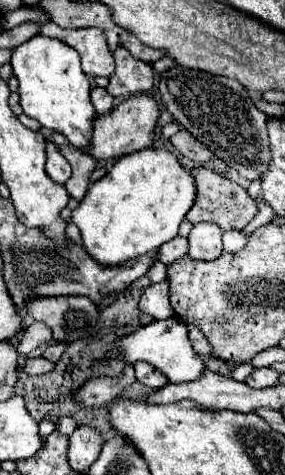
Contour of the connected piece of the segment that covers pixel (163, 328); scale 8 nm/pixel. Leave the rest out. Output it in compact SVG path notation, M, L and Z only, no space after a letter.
M168 318L168 320L154 320L148 326L142 326L138 332L132 332L128 336L118 338L116 342L116 354L124 360L128 360L130 364L144 360L150 366L154 366L156 370L160 370L170 382L178 384L178 382L188 382L200 376L200 372L204 372L204 360L194 352L192 342L188 338L188 328L186 324L182 324L182 320L178 318Z

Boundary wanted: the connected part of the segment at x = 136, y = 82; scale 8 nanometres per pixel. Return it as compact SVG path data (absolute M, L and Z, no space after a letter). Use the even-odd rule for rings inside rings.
M116 48L116 70L110 76L108 92L114 98L128 98L134 94L142 94L154 86L152 66L130 56L126 48Z

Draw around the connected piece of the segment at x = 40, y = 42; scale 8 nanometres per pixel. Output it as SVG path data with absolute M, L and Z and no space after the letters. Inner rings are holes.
M36 36L14 48L10 62L20 82L18 92L24 114L38 120L44 128L64 134L76 148L86 146L92 136L96 110L90 104L90 82L80 68L78 52L56 38Z

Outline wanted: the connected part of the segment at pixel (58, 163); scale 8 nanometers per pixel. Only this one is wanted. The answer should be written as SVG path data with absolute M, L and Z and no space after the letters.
M46 142L46 174L58 184L66 184L72 174L70 162L62 156L60 148L54 142Z

